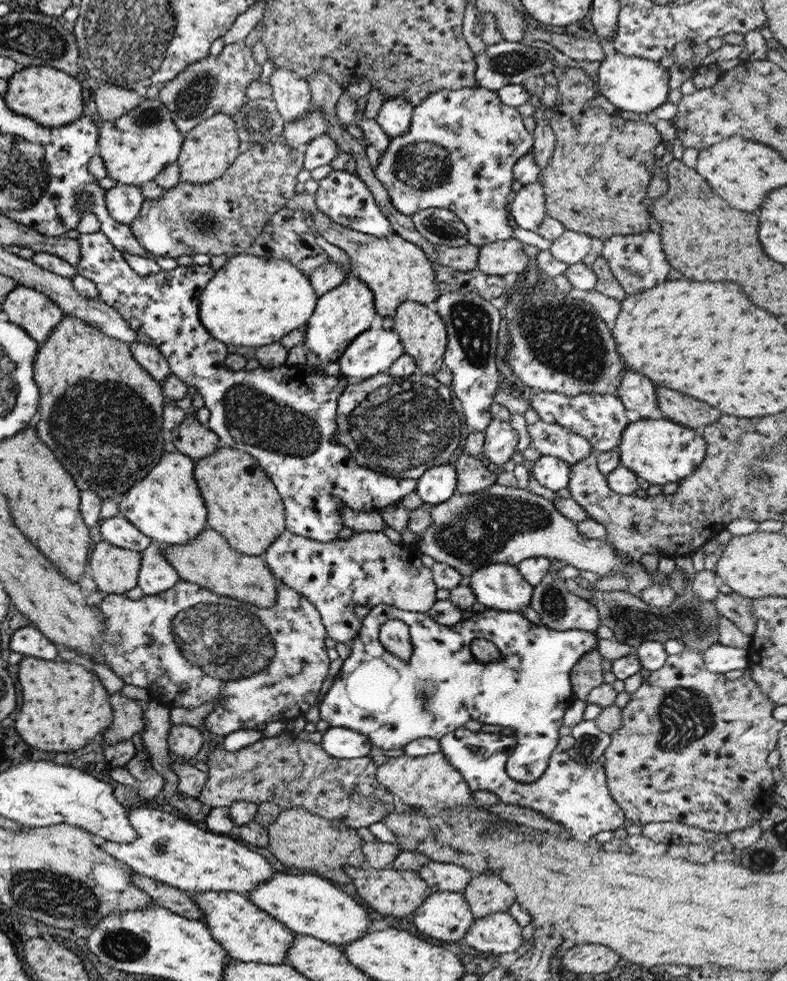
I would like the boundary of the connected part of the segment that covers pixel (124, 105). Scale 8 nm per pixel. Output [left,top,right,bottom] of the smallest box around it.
[90,80,142,122]

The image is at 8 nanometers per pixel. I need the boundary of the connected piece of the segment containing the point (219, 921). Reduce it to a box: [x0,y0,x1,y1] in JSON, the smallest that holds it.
[185,891,294,964]

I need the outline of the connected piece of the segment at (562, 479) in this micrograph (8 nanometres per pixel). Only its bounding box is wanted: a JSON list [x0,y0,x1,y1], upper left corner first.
[533,455,570,493]

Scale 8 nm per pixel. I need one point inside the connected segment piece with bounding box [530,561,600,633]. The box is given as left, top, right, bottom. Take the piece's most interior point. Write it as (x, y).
(558, 609)

